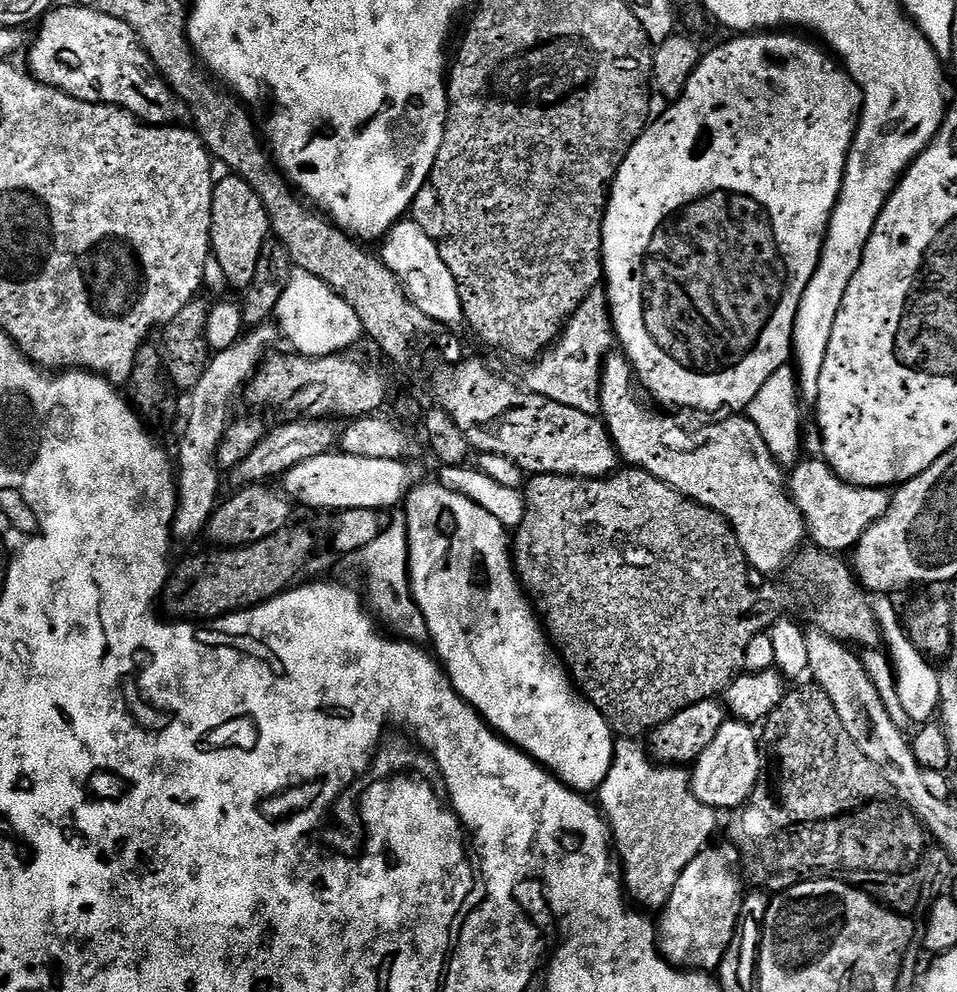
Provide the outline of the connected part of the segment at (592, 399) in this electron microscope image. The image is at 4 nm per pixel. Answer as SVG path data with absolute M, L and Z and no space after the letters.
M600 290L591 292L549 347L546 353L548 368L544 364L529 363L528 376L532 380L544 380L548 376L546 395L554 402L562 402L562 406L574 406L574 410L599 413L604 362L616 343L616 330L612 326L612 309L608 306L607 295Z

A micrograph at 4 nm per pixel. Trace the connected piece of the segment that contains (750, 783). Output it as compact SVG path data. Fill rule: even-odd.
M725 719L722 730L718 730L714 742L702 750L690 772L692 793L698 802L717 810L736 810L748 803L760 780L760 744L756 741L756 731L743 720Z

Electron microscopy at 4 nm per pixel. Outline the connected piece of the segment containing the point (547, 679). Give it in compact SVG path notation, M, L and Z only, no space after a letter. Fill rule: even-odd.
M439 482L420 484L417 488L415 485L403 501L403 508L402 519L408 524L408 576L412 580L412 593L428 623L431 647L441 665L446 669L456 693L471 705L480 717L495 732L500 733L509 744L516 745L520 751L532 757L537 764L543 764L561 782L570 788L575 788L581 794L595 793L610 770L614 733L607 718L578 691L564 661L560 659L555 647L550 643L545 629L537 617L533 603L528 599L517 577L514 556L510 551L510 536L502 526L502 522L498 522L498 518L494 518L494 514L486 514L486 510L482 510L482 506L478 506L470 498L450 490Z

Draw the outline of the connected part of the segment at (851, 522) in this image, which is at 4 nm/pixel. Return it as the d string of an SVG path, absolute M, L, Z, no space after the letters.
M823 458L801 459L791 469L790 491L798 510L804 515L804 527L811 543L837 554L855 549L862 534L866 534L870 525L878 522L882 514L886 514L890 501L889 493L885 489L857 488L854 484L847 484L837 472L832 471L827 460Z

